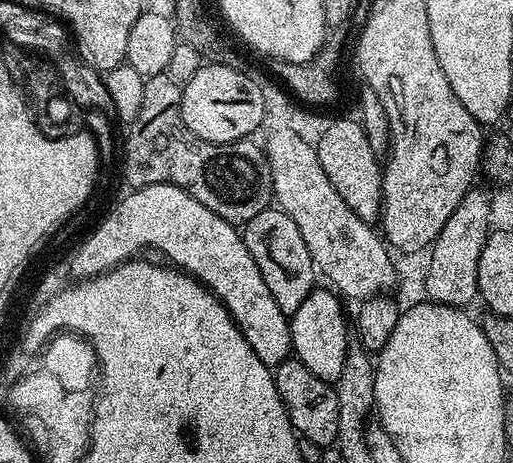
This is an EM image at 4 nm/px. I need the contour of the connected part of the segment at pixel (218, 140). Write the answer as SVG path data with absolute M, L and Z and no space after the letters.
M205 64L193 80L182 83L179 107L185 128L189 128L193 136L201 136L201 140L209 140L213 144L225 144L242 142L254 135L251 133L262 124L263 114L266 115L268 109L263 99L263 86L241 71L234 66Z

